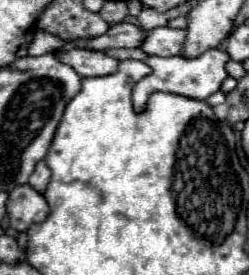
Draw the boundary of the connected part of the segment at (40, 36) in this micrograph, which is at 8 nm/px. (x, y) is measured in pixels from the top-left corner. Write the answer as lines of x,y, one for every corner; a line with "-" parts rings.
38,29
34,33
34,39
28,47
28,55
44,55
44,53
52,53
58,49
58,45
64,45
66,41
60,37
54,37
52,33
46,33
44,29

